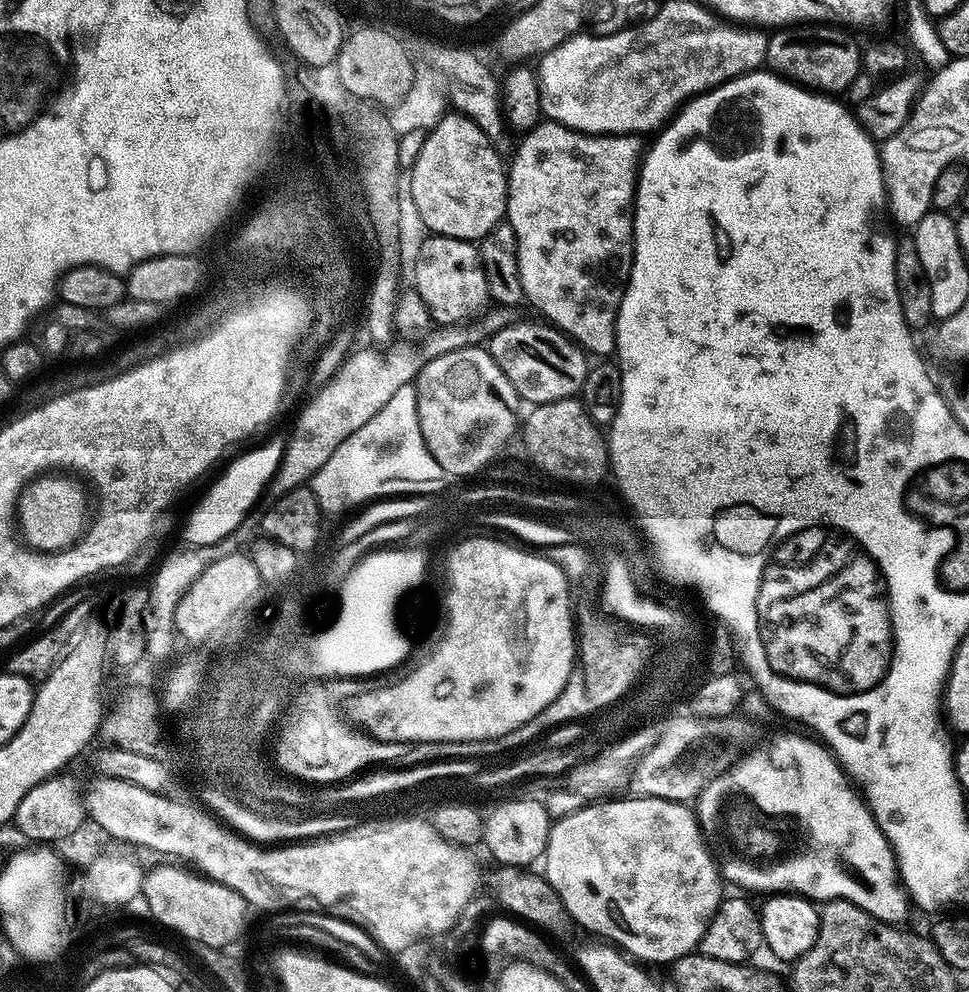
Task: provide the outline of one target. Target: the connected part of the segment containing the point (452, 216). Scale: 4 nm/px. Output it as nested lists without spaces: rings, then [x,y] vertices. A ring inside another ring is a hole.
[[[455,110],[443,115],[425,135],[422,150],[410,170],[410,185],[415,205],[429,233],[479,242],[505,219],[508,211],[508,174],[505,161],[500,161],[496,147],[469,116],[462,116]]]

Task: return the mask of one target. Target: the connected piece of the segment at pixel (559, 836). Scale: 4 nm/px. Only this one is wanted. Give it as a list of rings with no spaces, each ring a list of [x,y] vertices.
[[[632,796],[628,800],[616,800],[620,798],[608,798],[603,802],[593,802],[578,809],[567,816],[561,816],[553,823],[548,835],[548,845],[542,857],[542,875],[545,880],[554,886],[558,898],[566,906],[569,917],[576,920],[588,932],[593,932],[593,937],[603,938],[611,942],[616,948],[623,950],[629,957],[643,962],[645,965],[665,964],[671,965],[678,958],[693,955],[699,949],[702,934],[706,934],[706,926],[714,918],[722,899],[720,884],[722,877],[717,861],[714,859],[709,845],[704,839],[704,834],[700,830],[700,823],[696,820],[696,813],[687,803],[679,800],[663,800],[653,796]]]

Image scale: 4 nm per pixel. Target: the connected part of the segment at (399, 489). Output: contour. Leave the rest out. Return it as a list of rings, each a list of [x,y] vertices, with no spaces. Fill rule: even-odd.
[[[415,383],[402,386],[402,390],[394,393],[394,398],[366,422],[366,426],[361,426],[330,454],[326,466],[318,470],[310,481],[310,487],[314,498],[318,498],[318,506],[325,517],[336,516],[339,512],[351,513],[369,502],[379,501],[381,498],[426,496],[432,493],[439,493],[445,487],[445,472],[435,460],[433,454],[427,448],[427,442],[423,440],[422,432],[419,430],[418,406],[416,405],[416,385]]]

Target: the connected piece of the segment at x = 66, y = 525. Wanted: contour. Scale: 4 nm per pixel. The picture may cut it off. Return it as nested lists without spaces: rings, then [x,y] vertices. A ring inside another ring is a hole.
[[[65,476],[37,477],[20,493],[17,504],[18,526],[25,543],[35,551],[64,551],[83,535],[86,528],[86,498],[81,488]]]

